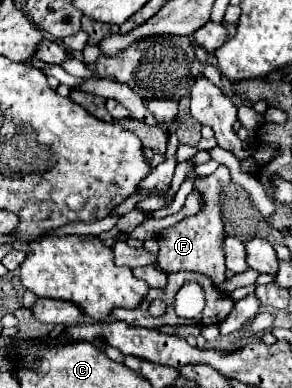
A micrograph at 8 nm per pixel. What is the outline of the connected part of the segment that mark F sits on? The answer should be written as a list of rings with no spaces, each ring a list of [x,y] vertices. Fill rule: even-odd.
[[[220,165],[212,175],[208,177],[196,177],[194,181],[194,191],[200,193],[202,197],[202,209],[192,215],[186,217],[178,223],[174,223],[172,227],[166,227],[158,233],[158,245],[160,245],[160,253],[158,253],[158,265],[166,271],[166,273],[174,273],[174,271],[194,271],[194,273],[202,273],[206,277],[212,279],[214,285],[220,285],[226,279],[226,265],[224,265],[224,223],[220,217],[220,197],[224,193],[224,187],[230,185],[230,171],[228,167]]]

